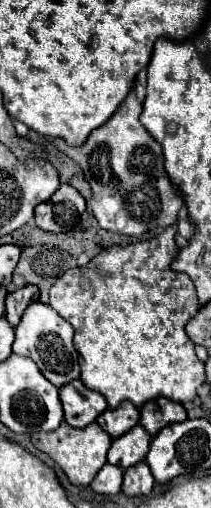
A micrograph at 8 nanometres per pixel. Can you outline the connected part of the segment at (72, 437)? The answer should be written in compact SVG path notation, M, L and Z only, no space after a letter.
M62 422L62 426L58 430L50 432L50 434L42 434L42 432L34 434L32 436L32 444L40 452L48 454L66 472L66 476L70 478L72 484L88 486L94 480L94 476L98 474L98 470L106 464L106 454L108 454L110 446L112 446L112 438L96 422L86 426L86 428L82 428L82 430L72 428L66 422Z

